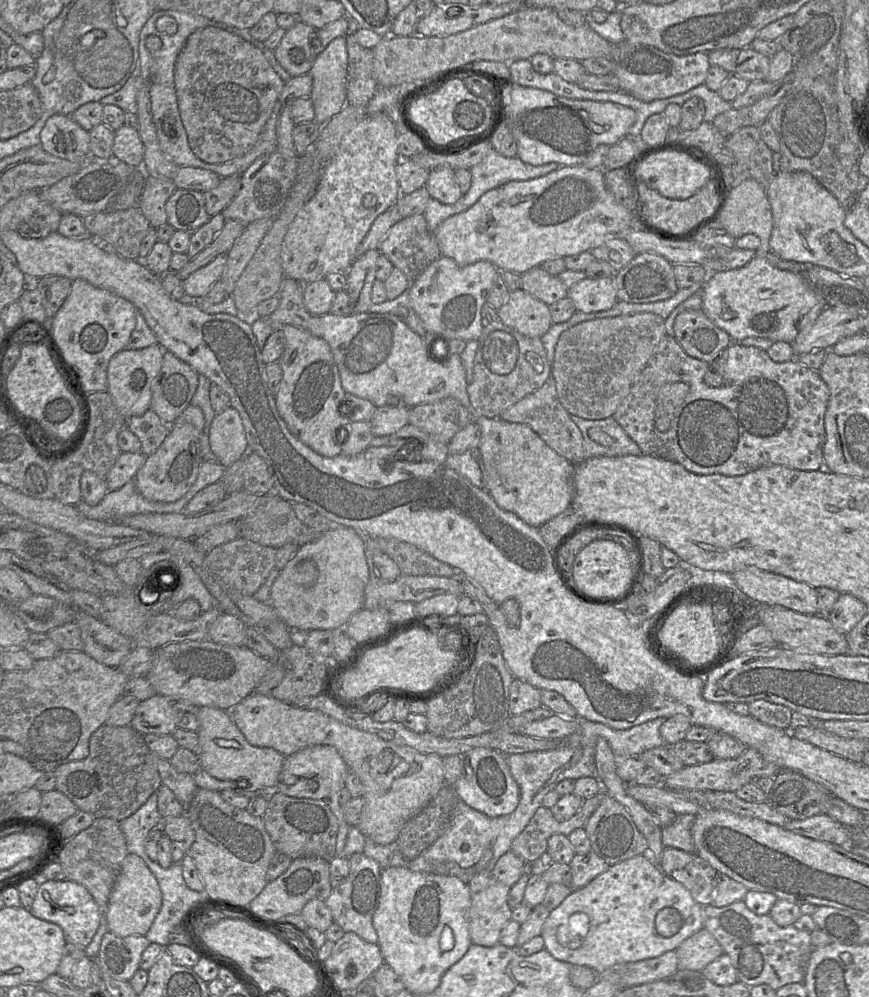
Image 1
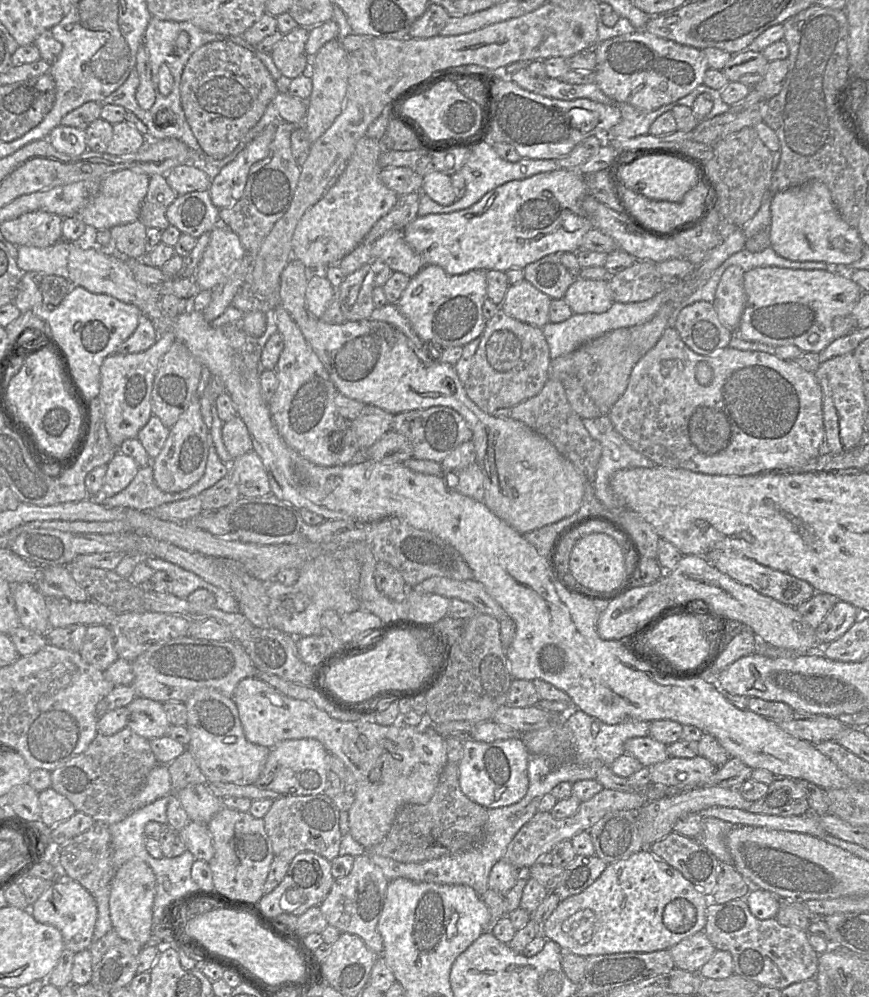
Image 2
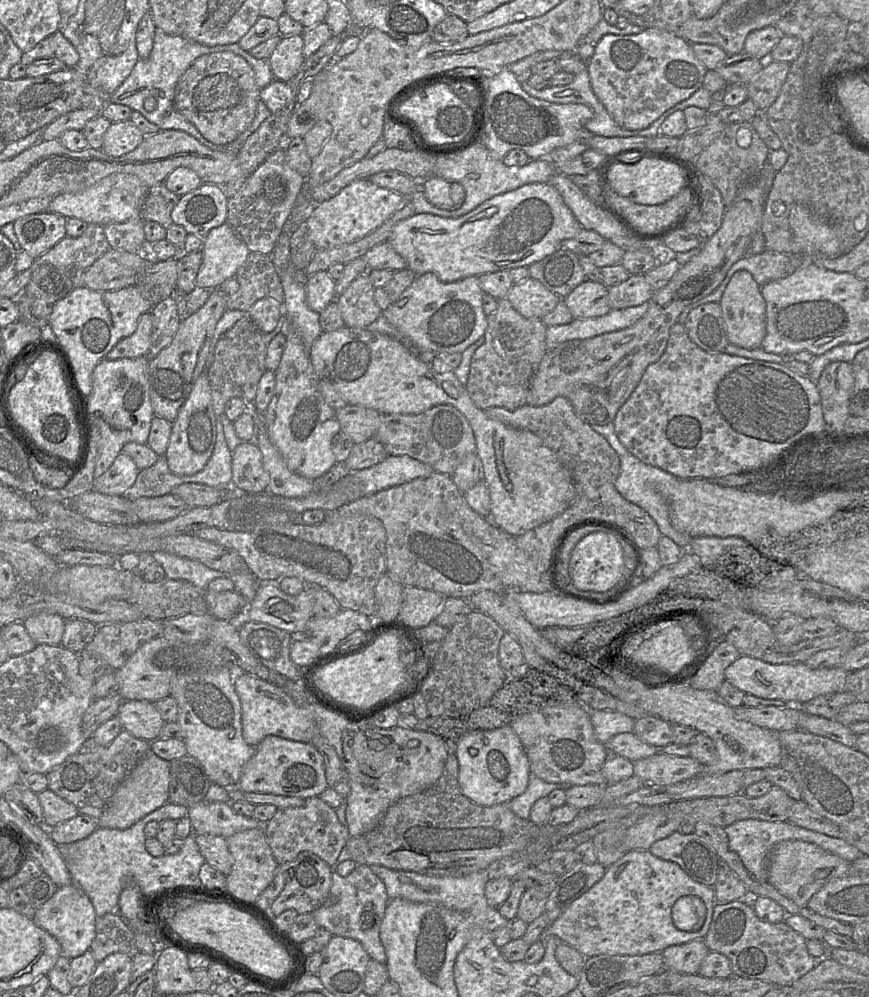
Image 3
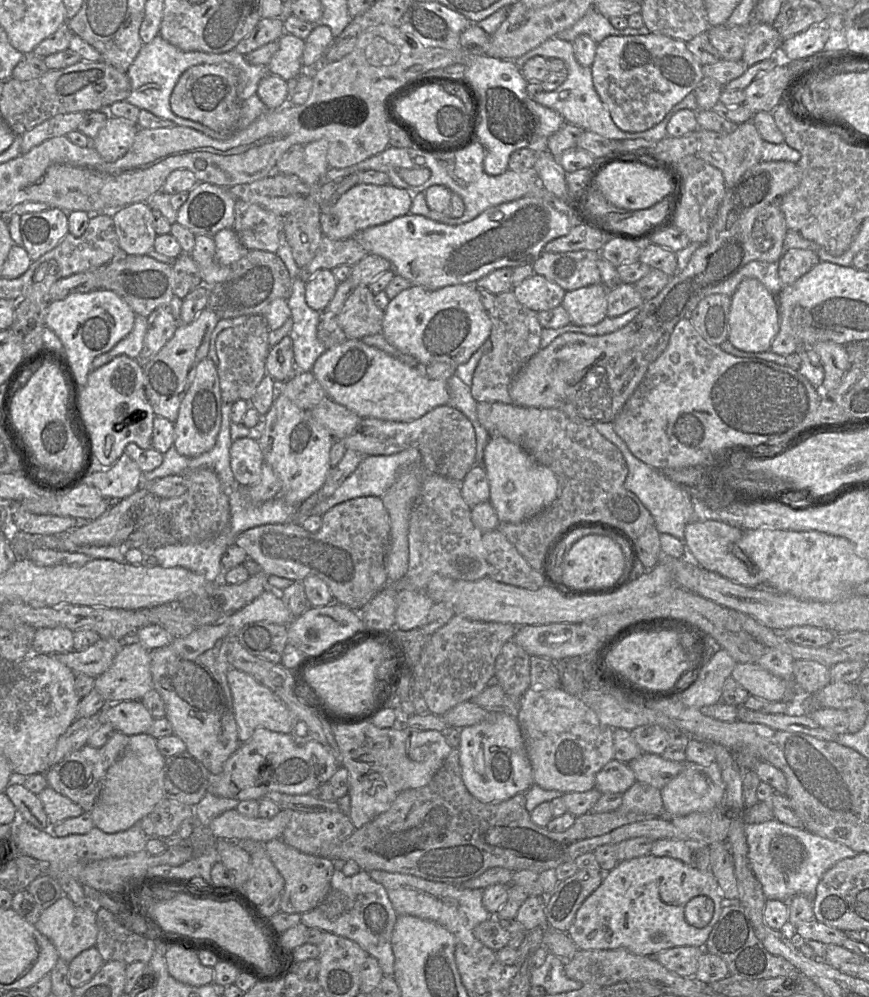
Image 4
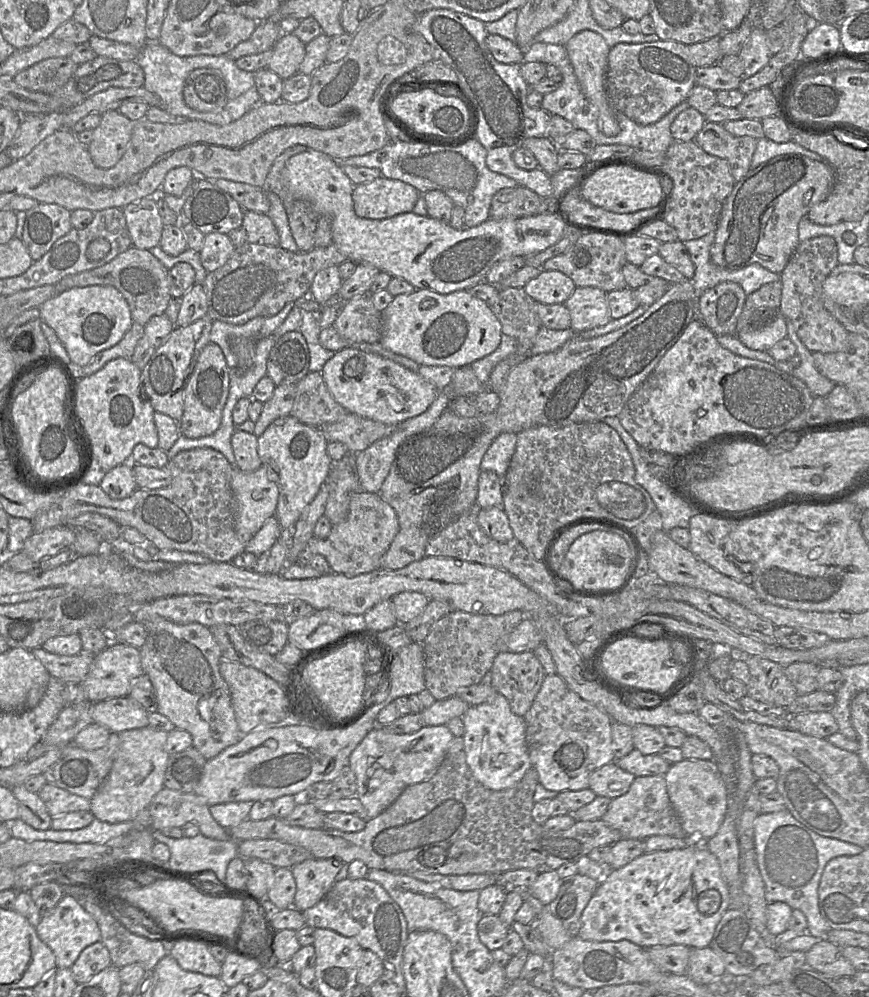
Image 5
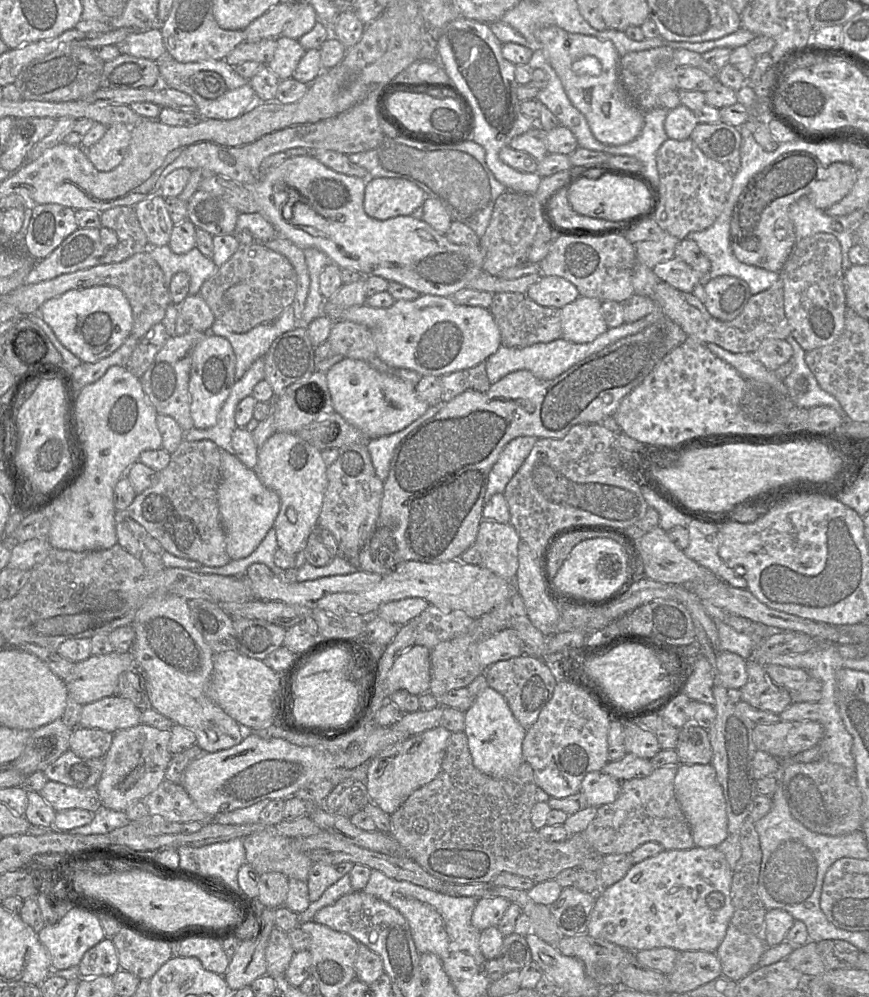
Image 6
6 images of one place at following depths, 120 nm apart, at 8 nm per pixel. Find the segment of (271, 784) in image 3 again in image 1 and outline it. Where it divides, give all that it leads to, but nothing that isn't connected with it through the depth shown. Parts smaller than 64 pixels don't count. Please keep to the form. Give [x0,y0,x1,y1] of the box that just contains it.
[272,746,348,800]

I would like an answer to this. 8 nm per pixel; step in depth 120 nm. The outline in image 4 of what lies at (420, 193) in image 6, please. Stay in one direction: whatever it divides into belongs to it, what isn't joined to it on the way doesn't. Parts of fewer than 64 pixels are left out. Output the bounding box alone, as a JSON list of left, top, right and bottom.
[320,183,413,240]

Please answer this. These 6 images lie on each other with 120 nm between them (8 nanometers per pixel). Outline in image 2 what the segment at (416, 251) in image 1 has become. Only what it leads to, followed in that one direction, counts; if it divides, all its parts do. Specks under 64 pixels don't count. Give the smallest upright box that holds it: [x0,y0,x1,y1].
[372,230,425,278]

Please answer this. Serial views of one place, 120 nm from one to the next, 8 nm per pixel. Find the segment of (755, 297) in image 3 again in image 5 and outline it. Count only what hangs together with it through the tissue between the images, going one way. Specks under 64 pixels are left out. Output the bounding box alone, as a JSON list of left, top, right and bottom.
[736,312,787,351]

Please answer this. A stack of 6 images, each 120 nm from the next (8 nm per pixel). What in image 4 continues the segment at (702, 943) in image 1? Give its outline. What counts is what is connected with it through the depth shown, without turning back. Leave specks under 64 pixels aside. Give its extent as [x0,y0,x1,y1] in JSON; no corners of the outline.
[654,946,705,977]

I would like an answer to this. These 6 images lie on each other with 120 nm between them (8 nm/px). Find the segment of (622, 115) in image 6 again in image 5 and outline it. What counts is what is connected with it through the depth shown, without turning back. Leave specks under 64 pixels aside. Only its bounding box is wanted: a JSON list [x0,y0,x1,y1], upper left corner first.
[565,30,620,136]

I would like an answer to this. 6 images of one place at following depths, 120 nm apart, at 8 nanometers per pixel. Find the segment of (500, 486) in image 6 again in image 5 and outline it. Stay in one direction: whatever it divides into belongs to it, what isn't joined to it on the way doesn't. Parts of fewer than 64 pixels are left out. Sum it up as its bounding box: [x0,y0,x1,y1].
[481,433,517,477]

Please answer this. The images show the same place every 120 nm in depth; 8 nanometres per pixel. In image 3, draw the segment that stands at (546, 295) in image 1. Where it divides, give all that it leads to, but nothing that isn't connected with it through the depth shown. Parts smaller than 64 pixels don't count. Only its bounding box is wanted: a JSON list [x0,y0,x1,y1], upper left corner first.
[529,249,587,299]

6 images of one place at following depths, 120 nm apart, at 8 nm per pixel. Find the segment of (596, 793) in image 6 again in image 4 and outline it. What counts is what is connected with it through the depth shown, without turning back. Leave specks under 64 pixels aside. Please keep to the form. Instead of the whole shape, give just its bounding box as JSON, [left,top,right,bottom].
[595,758,635,794]

